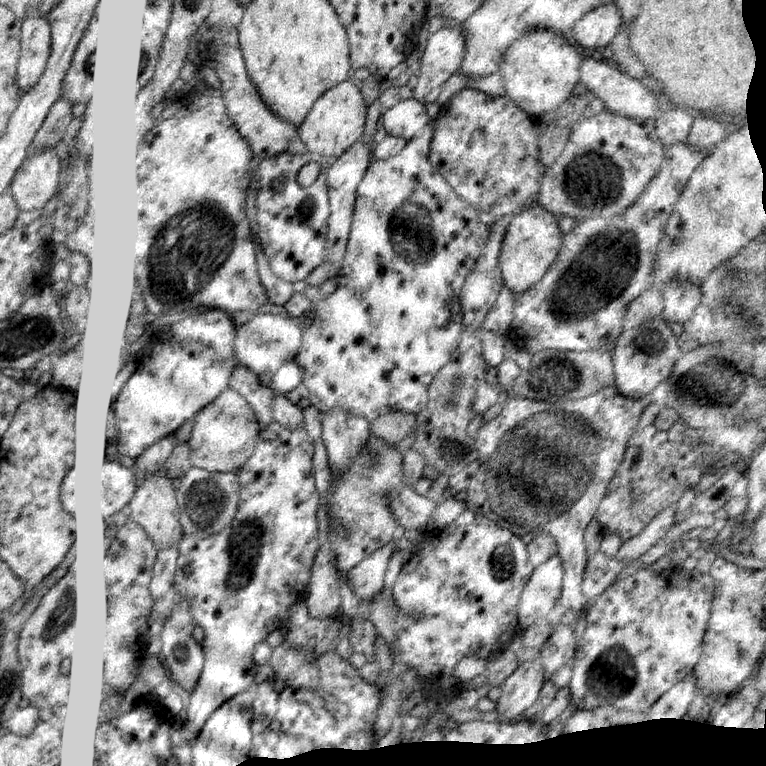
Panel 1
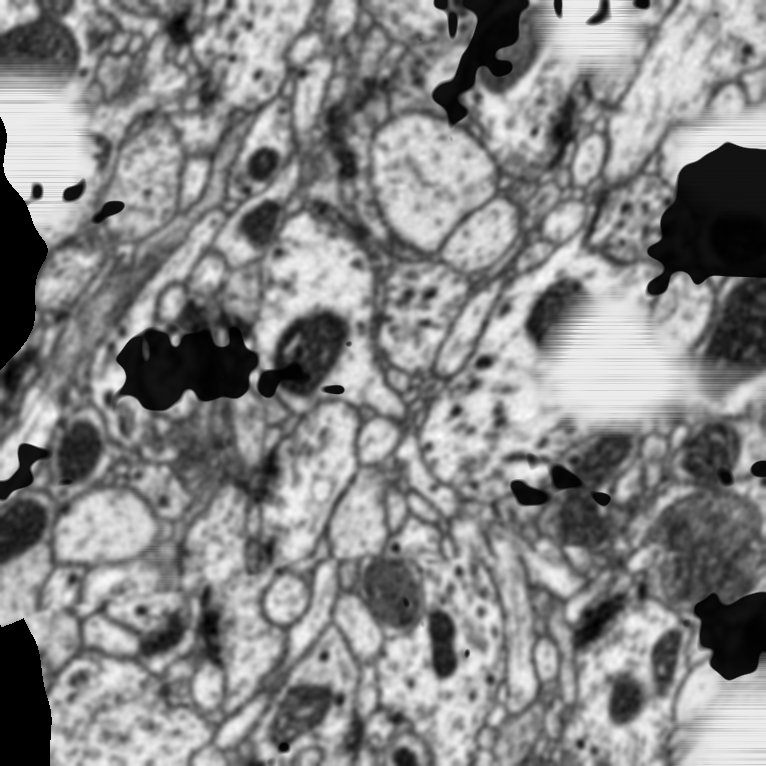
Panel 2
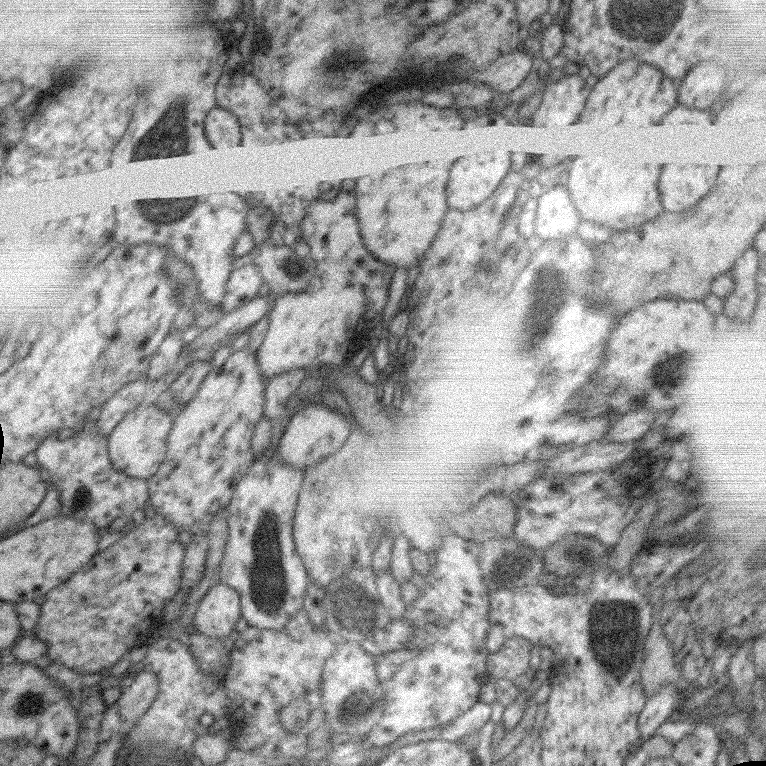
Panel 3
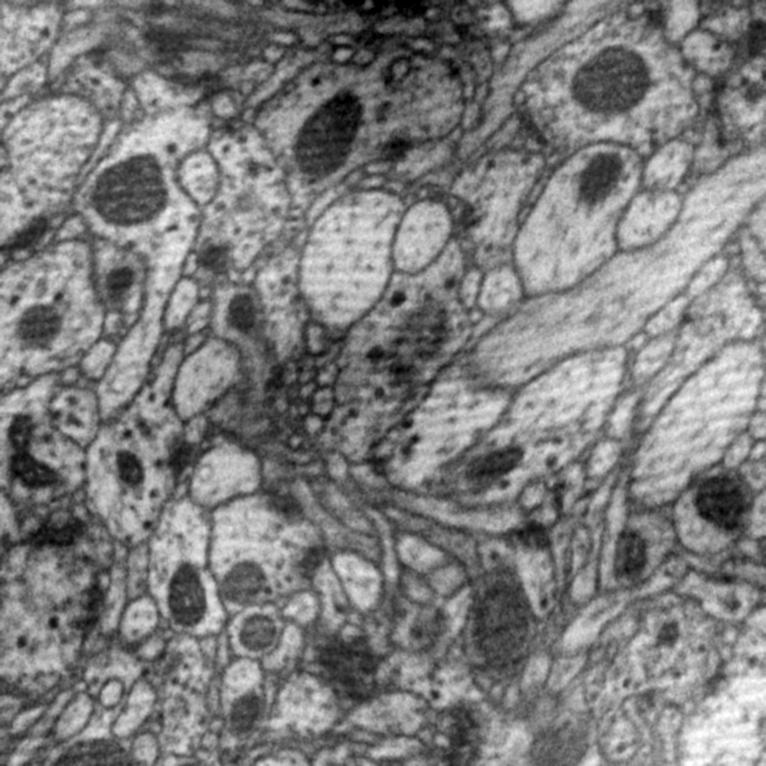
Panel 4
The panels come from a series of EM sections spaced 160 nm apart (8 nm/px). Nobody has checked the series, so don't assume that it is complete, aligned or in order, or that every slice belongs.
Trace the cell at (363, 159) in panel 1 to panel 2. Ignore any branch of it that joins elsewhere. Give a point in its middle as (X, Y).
(457, 349)

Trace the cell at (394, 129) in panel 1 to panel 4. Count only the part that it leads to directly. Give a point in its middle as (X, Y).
(501, 293)

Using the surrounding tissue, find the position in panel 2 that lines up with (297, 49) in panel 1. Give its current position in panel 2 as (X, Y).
(434, 167)

